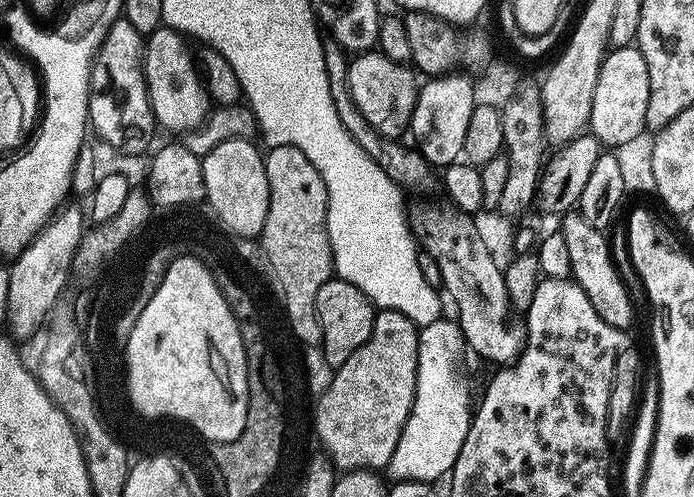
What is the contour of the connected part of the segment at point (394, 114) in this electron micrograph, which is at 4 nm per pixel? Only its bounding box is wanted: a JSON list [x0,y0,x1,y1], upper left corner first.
[349,50,418,138]

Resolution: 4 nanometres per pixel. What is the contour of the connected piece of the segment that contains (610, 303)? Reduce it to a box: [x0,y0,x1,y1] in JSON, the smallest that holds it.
[562,214,632,329]

